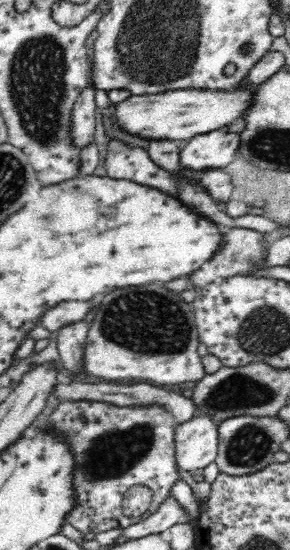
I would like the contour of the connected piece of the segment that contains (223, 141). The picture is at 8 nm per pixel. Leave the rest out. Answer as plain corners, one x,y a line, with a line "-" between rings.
223,129
210,131
203,135
196,135
180,147
179,155
176,159
180,170
200,173
200,171
210,171
210,169
224,169
237,156
240,139
237,133
225,133

